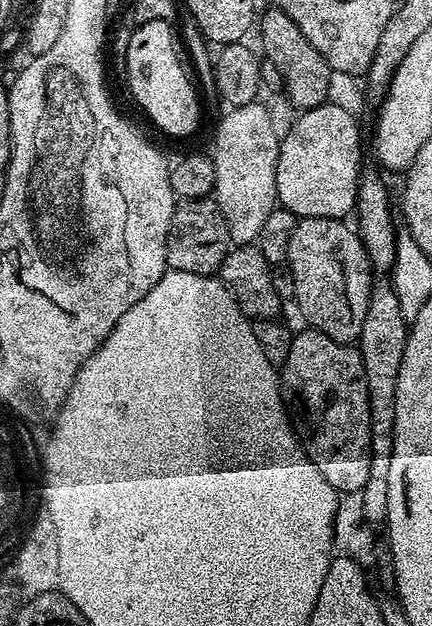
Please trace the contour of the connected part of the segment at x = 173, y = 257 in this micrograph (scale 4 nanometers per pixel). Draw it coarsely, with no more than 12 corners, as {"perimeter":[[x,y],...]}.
{"perimeter":[[215,199],[180,200],[171,271],[216,276],[229,250]]}

